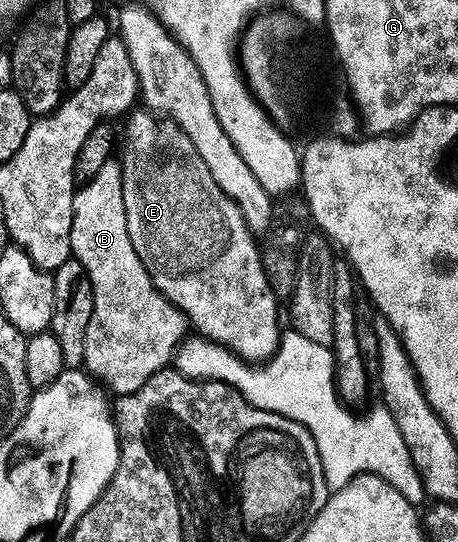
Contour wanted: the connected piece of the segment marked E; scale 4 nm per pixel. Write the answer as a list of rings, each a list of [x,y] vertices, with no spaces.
[[[148,132],[144,140],[133,146],[132,160],[140,180],[129,179],[125,193],[131,238],[146,270],[163,296],[195,327],[196,324],[200,327],[199,335],[203,339],[225,345],[249,362],[271,360],[282,343],[280,312],[276,309],[276,295],[266,278],[261,249],[256,249],[257,237],[246,226],[236,203],[214,182],[195,152],[168,152],[156,157],[155,140],[155,134]]]

